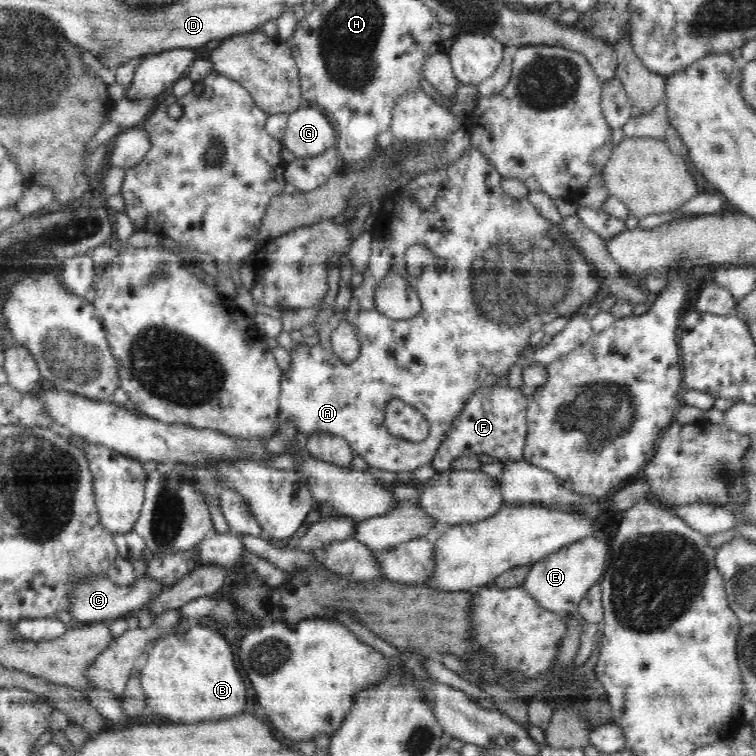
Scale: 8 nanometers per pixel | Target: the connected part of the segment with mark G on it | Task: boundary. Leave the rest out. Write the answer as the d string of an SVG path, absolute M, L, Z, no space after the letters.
M318 106L298 108L288 115L288 124L280 140L296 157L307 157L331 149L337 142L336 132Z

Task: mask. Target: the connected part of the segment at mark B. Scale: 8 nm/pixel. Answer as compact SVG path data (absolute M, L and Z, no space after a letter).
M196 623L182 634L172 632L156 640L139 664L137 676L149 711L164 716L171 723L219 721L236 716L246 706L246 686L234 662L234 648L224 633L208 624Z

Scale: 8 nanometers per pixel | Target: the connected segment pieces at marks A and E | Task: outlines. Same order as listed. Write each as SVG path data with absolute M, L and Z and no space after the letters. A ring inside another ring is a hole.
M471 147L452 165L421 174L418 178L414 178L410 183L393 191L390 196L382 200L381 209L375 215L375 221L370 230L372 233L372 254L369 258L368 268L363 272L362 284L359 287L351 288L352 296L348 308L345 308L343 313L335 312L320 326L317 331L320 334L317 345L308 346L306 343L295 343L294 349L289 352L290 366L288 366L286 372L281 372L280 377L279 409L277 410L277 418L280 421L291 420L295 424L296 430L303 432L305 435L334 434L345 438L353 454L361 456L370 467L397 473L407 470L414 471L416 468L430 463L435 457L444 435L452 429L451 422L462 412L465 400L476 389L481 389L484 385L498 383L498 376L507 378L506 375L510 366L520 358L522 349L530 344L528 343L530 335L542 330L542 326L552 322L553 318L568 318L580 308L590 306L590 304L602 299L606 294L606 289L602 286L601 281L595 277L597 272L593 270L593 266L587 263L583 254L573 245L569 236L563 233L559 224L542 217L526 197L514 198L514 196L506 194L500 185L501 180L502 176L496 170L494 164L478 149ZM414 243L422 243L422 245L430 247L438 257L434 265L424 269L424 272L417 277L409 275L407 269L404 268L406 249ZM388 276L390 278L405 278L412 285L412 288L416 289L421 300L421 309L417 315L406 320L392 320L378 311L374 300L374 289L382 278L388 278ZM341 321L346 321L356 328L360 341L360 352L352 362L345 363L338 358L331 345L332 332ZM394 397L414 406L428 419L430 432L426 439L416 442L396 438L390 434L383 422L386 403Z
M598 535L574 542L558 552L542 558L532 565L532 570L525 576L522 588L528 592L540 607L560 615L576 612L584 594L592 588L592 584L600 582L609 563L610 544Z

